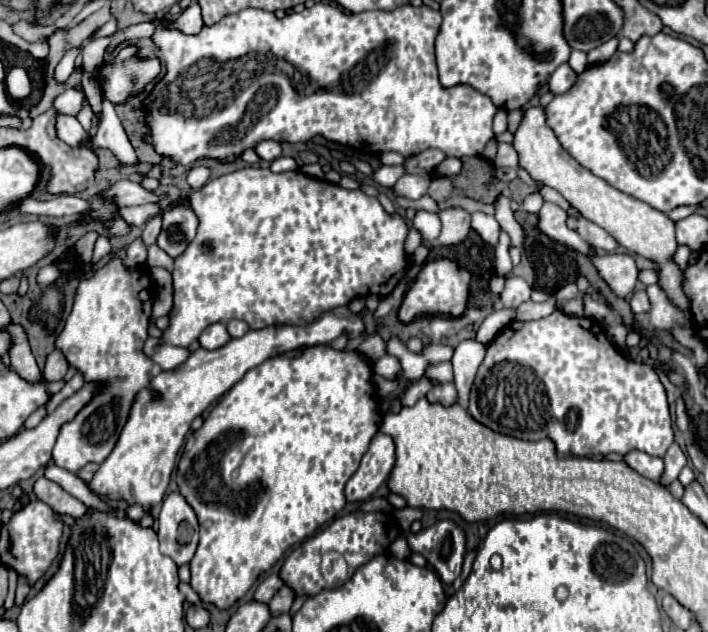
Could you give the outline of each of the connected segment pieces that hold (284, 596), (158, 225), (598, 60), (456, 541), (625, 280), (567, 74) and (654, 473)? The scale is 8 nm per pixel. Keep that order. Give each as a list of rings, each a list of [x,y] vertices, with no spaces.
[[[282,586],[282,588],[274,594],[274,598],[268,602],[270,612],[272,612],[272,614],[288,612],[290,606],[292,606],[292,602],[294,602],[294,598],[296,598],[296,592],[294,592],[290,586]]]
[[[154,216],[152,220],[146,222],[144,232],[142,232],[142,240],[144,240],[148,246],[154,244],[156,238],[158,238],[158,234],[160,234],[160,230],[162,230],[162,216]]]
[[[612,38],[608,42],[601,44],[598,48],[592,49],[587,54],[589,65],[601,64],[608,61],[618,47],[618,38]]]
[[[436,522],[424,532],[410,534],[408,544],[410,550],[422,554],[432,564],[446,584],[452,584],[460,576],[466,554],[466,534],[456,522]]]
[[[589,245],[576,246],[576,248],[594,262],[600,276],[606,280],[606,284],[612,288],[616,296],[628,298],[634,292],[634,286],[638,282],[638,268],[630,254],[595,256]]]
[[[562,64],[556,68],[556,72],[550,76],[550,90],[554,94],[564,94],[576,80],[576,74],[572,72],[572,68],[568,64]]]
[[[632,450],[632,452],[624,454],[622,460],[628,466],[632,466],[632,470],[636,470],[638,474],[642,474],[644,478],[650,478],[654,482],[658,482],[660,476],[662,476],[662,472],[664,472],[664,462],[658,456],[650,456],[646,452]]]

